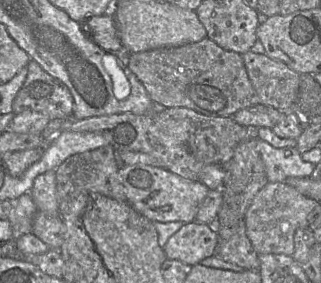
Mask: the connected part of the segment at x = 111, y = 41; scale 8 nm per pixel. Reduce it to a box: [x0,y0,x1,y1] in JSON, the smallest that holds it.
[81,16,123,52]

